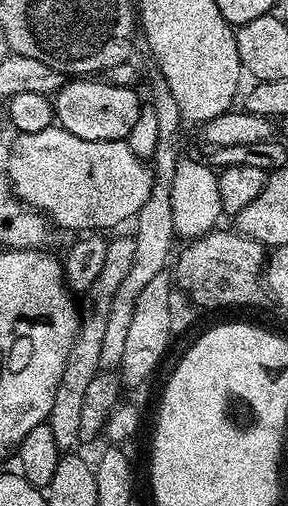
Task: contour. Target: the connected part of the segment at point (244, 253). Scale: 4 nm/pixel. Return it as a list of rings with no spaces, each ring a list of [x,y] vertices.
[[[219,228],[194,240],[187,240],[172,261],[173,280],[185,296],[205,302],[206,311],[234,309],[237,305],[254,305],[264,297],[264,270],[267,246],[243,233]]]

